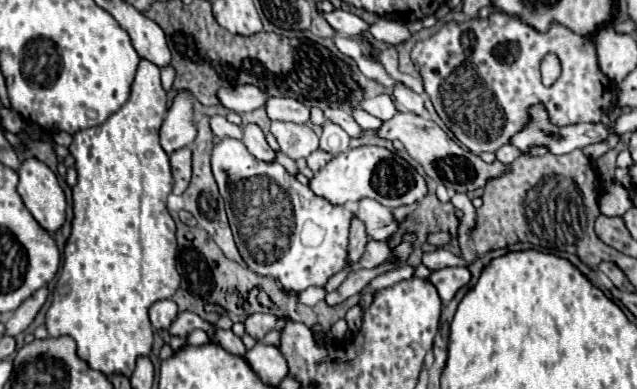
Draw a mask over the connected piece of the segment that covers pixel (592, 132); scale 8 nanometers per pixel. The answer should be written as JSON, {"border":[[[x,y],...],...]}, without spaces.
{"border":[[[542,106],[530,110],[530,124],[518,132],[510,142],[526,152],[530,146],[546,146],[552,154],[568,154],[574,148],[584,148],[588,144],[606,140],[610,130],[604,124],[574,124],[558,128],[548,122],[548,116]]]}

